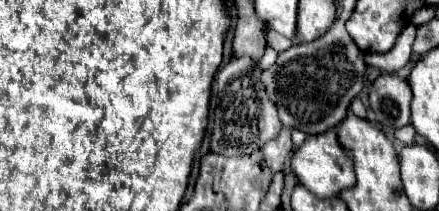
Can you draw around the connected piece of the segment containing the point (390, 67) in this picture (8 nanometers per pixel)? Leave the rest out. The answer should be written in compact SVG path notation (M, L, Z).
M412 23L408 24L400 33L398 42L394 44L394 48L390 52L386 52L386 54L370 54L370 56L366 56L366 64L376 66L376 68L386 70L386 72L400 70L410 60L415 35L416 26Z

